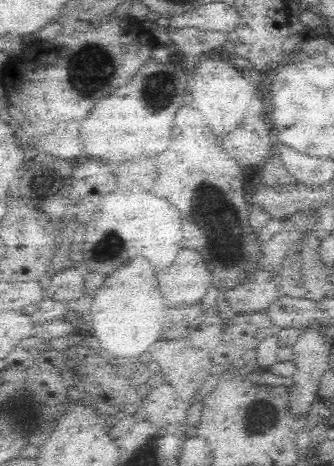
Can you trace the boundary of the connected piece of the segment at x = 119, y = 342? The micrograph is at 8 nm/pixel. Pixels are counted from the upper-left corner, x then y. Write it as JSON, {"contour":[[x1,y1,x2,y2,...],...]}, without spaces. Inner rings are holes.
{"contour":[[134,260,116,270,108,280,104,280,100,290,91,290,89,301,94,336,92,344,111,358,138,358,150,350,162,332,166,312,156,278,144,260]]}

